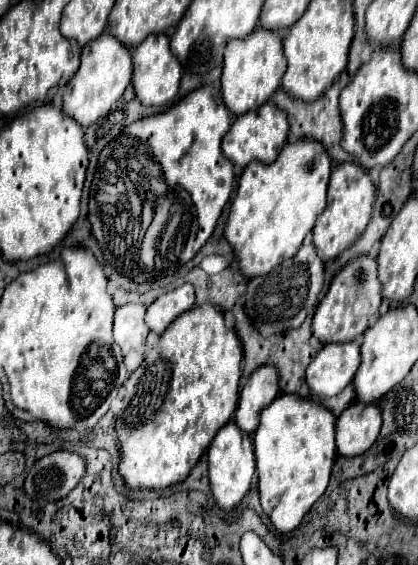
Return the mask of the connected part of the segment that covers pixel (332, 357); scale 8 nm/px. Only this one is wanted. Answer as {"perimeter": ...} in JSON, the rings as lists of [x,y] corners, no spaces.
{"perimeter":[[[332,342],[326,344],[306,370],[306,384],[312,394],[326,398],[336,396],[346,388],[360,368],[358,342]]]}

